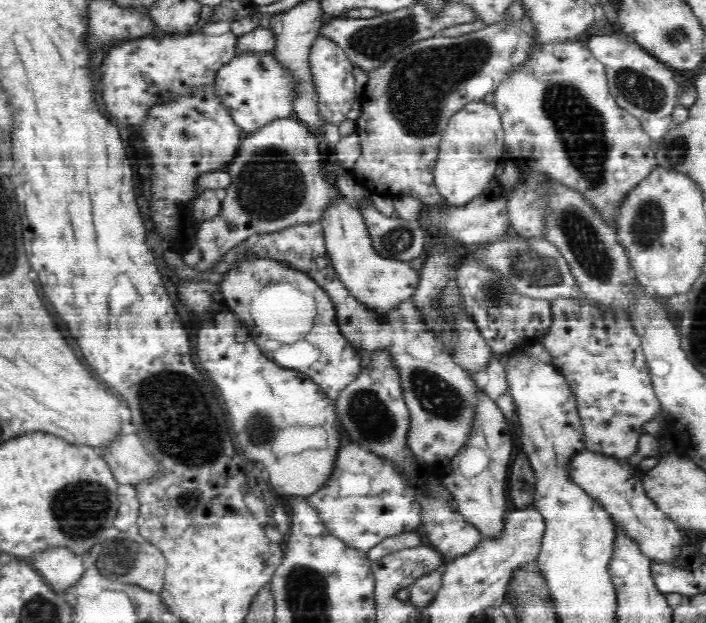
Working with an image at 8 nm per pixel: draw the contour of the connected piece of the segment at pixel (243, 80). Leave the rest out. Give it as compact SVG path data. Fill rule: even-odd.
M276 49L244 51L227 62L214 78L224 95L224 103L231 109L237 124L247 135L280 116L294 116L294 102L300 98L300 75L296 75L278 55Z

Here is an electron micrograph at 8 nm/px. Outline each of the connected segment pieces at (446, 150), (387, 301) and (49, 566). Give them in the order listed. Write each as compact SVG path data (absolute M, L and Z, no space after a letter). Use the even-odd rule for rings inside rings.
M490 99L466 104L462 110L452 116L447 124L447 130L441 135L443 140L439 147L439 155L434 167L433 178L439 195L447 202L447 210L458 210L468 206L478 196L491 192L491 186L497 180L496 170L498 166L508 159L505 147L505 133L501 115L494 108Z
M343 199L338 206L332 206L326 212L320 224L324 229L326 253L336 271L337 279L346 287L349 295L375 318L386 319L412 298L417 285L416 270L412 270L408 262L392 262L378 256L360 211L354 210Z
M65 548L48 550L31 562L61 597L68 595L76 584L80 584L88 568L92 568L92 561L84 563L82 557L74 556Z

